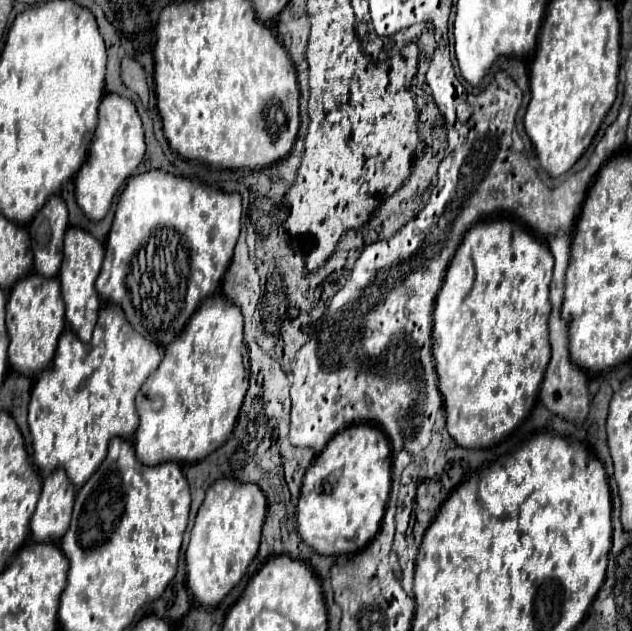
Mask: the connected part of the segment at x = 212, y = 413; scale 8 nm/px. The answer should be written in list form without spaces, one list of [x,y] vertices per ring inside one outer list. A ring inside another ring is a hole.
[[[209,296],[197,308],[193,318],[185,324],[181,334],[165,348],[163,360],[157,370],[145,380],[137,392],[135,406],[139,414],[139,426],[133,434],[137,458],[145,466],[157,466],[161,462],[199,462],[231,436],[245,392],[249,388],[249,350],[243,338],[241,310],[225,296]]]

